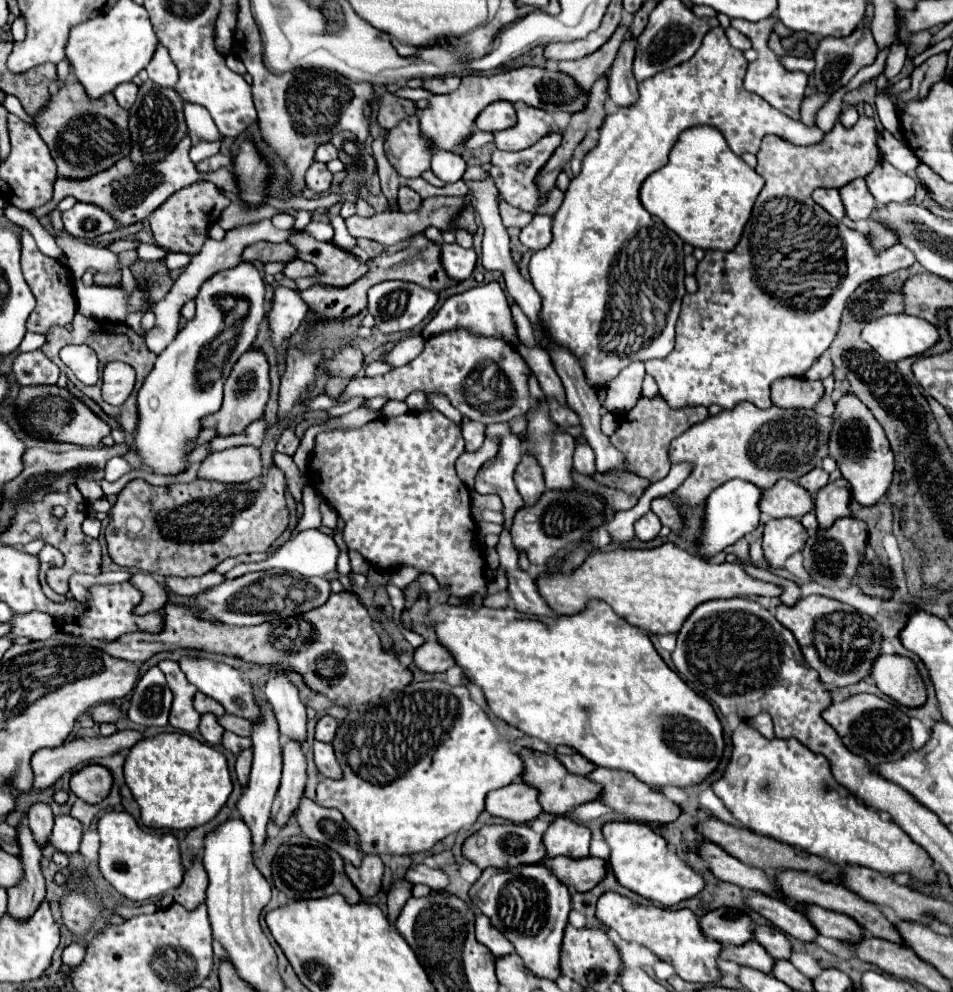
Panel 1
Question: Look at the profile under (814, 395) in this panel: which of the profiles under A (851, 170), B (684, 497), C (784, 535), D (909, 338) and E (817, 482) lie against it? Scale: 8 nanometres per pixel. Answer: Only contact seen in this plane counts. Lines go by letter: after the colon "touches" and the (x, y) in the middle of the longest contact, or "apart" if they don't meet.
A: touches (780, 379)
B: touches (791, 408)
C: apart
D: apart
E: apart

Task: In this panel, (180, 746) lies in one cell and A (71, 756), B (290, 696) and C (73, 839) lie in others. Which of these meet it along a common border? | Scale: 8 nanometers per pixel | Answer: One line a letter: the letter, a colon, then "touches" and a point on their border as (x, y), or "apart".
A: touches (135, 743)
B: apart
C: apart

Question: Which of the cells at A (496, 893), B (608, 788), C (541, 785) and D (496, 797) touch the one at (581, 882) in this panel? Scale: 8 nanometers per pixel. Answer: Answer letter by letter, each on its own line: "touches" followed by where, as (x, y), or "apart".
A: touches (556, 876)
B: apart
C: apart
D: apart

